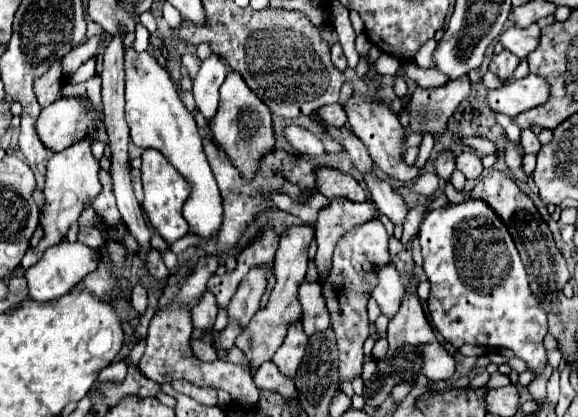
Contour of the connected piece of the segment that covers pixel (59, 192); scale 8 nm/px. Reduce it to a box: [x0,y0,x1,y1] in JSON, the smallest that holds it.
[22,138,100,268]

